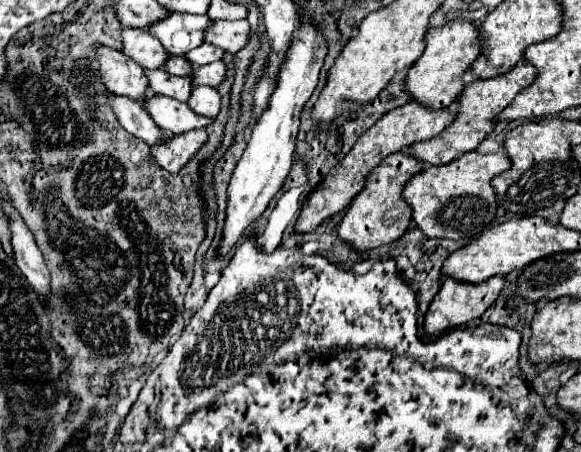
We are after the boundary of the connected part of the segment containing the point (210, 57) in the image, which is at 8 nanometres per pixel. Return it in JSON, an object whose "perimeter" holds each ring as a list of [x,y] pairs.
{"perimeter":[[[201,44],[201,46],[197,46],[195,50],[191,50],[191,52],[185,54],[185,58],[187,58],[193,66],[203,66],[203,64],[221,60],[221,56],[223,56],[223,50],[219,50],[219,48],[213,46],[213,44]]]}

